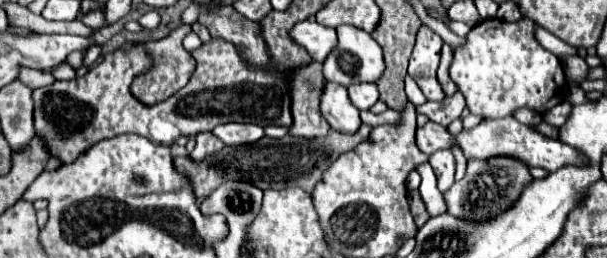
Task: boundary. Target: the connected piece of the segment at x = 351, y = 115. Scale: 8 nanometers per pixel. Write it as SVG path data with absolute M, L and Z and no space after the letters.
M326 83L326 93L322 95L322 115L338 133L354 135L362 125L360 111L354 109L348 91L342 85Z

